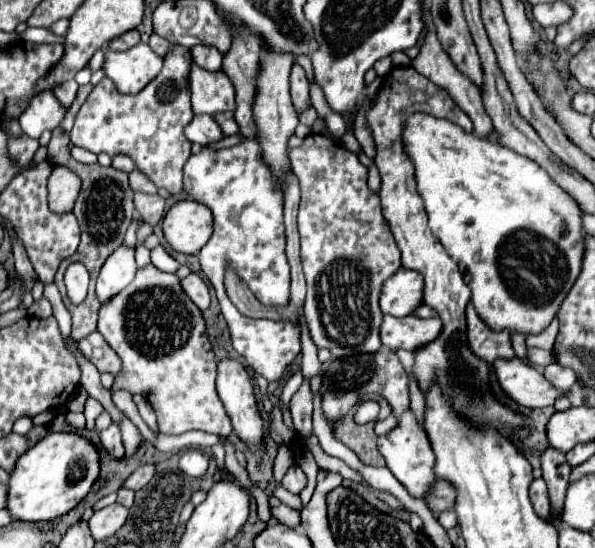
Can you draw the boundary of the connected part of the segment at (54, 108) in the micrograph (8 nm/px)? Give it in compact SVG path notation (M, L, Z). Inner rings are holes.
M52 91L38 93L28 109L20 115L18 123L22 127L22 133L28 137L38 139L44 131L54 131L66 115L66 107L54 97Z

